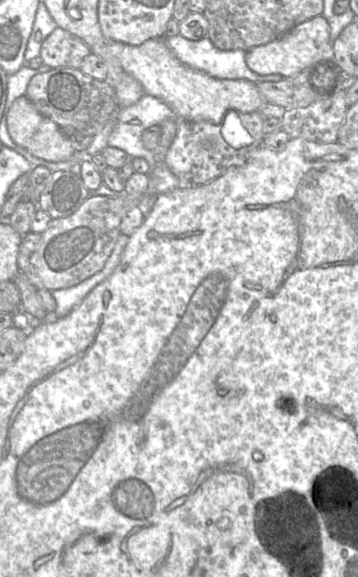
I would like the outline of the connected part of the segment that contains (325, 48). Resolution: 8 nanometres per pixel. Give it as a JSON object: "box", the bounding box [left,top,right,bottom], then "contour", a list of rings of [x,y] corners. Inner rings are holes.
{"box":[246,16,332,77],"contour":[[[323,16],[313,17],[265,44],[246,51],[246,64],[250,70],[259,75],[280,74],[283,77],[293,76],[324,57],[332,56],[330,27]]]}

